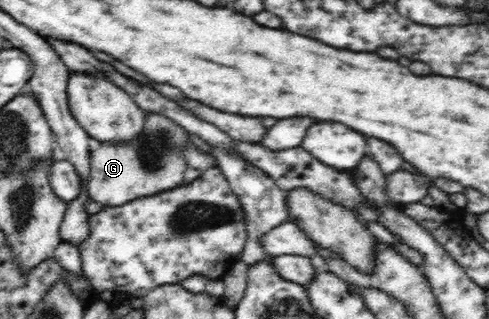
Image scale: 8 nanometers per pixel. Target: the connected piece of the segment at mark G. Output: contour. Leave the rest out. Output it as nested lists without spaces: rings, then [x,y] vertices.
[[[147,113],[145,126],[142,127],[141,135],[134,141],[120,141],[120,143],[104,143],[96,141],[90,149],[90,180],[87,186],[89,197],[108,207],[118,207],[134,199],[156,195],[166,191],[174,190],[183,183],[184,171],[187,168],[187,161],[183,156],[185,145],[190,142],[192,133],[186,131],[174,122],[160,114]]]

